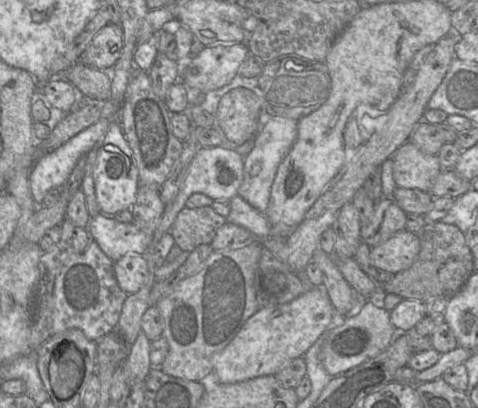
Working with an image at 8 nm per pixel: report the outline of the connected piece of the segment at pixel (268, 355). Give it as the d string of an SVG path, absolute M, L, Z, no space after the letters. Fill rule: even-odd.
M323 285L308 289L288 303L260 308L230 343L213 356L213 373L221 384L274 376L295 358L303 357L335 321L336 312Z

